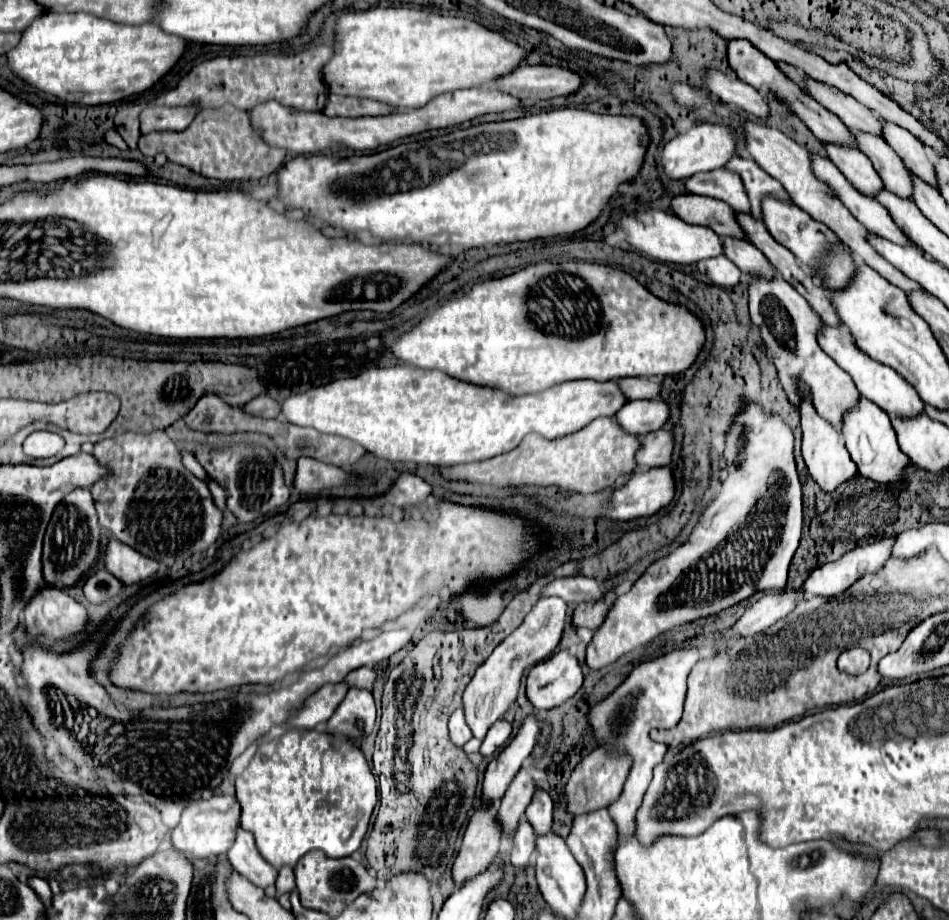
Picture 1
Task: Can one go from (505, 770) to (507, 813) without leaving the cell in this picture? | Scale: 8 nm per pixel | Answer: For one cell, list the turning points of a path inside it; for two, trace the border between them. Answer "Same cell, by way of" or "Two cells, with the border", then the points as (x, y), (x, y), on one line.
Two cells, with the border (499, 803), (499, 801), (502, 799), (502, 796), (504, 795), (504, 792), (506, 792), (507, 790)

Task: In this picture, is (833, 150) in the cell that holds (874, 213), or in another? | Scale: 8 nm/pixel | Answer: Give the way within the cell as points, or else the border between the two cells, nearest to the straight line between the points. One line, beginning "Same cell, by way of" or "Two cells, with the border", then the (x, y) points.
Two cells, with the border (828, 157), (838, 167), (838, 170), (846, 176), (850, 184), (855, 185), (865, 195), (874, 197)

